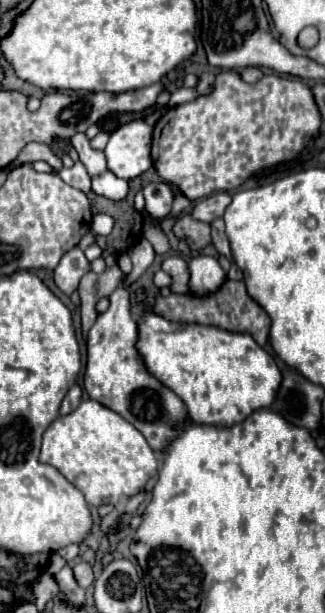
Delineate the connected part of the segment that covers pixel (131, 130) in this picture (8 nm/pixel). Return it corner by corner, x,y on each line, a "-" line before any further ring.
134,119
110,135
104,149
108,159
108,169
122,177
134,179
152,167
150,159
152,127
144,119

